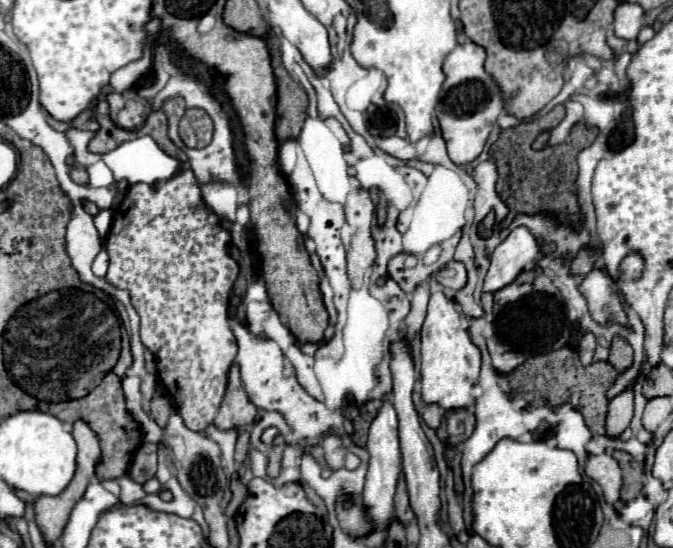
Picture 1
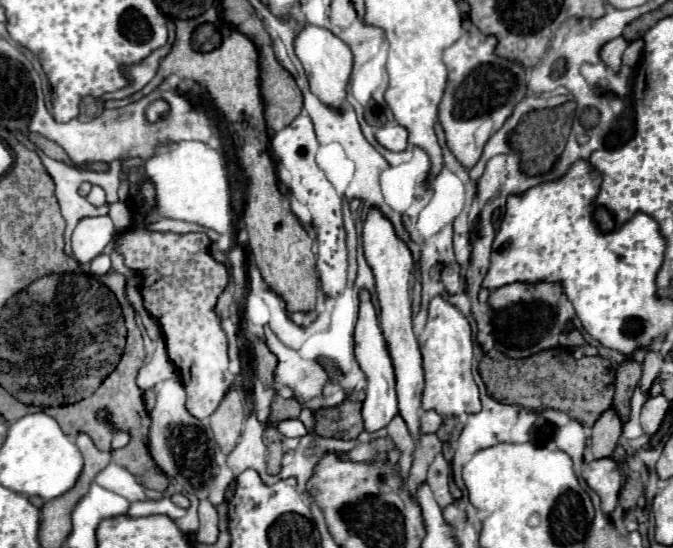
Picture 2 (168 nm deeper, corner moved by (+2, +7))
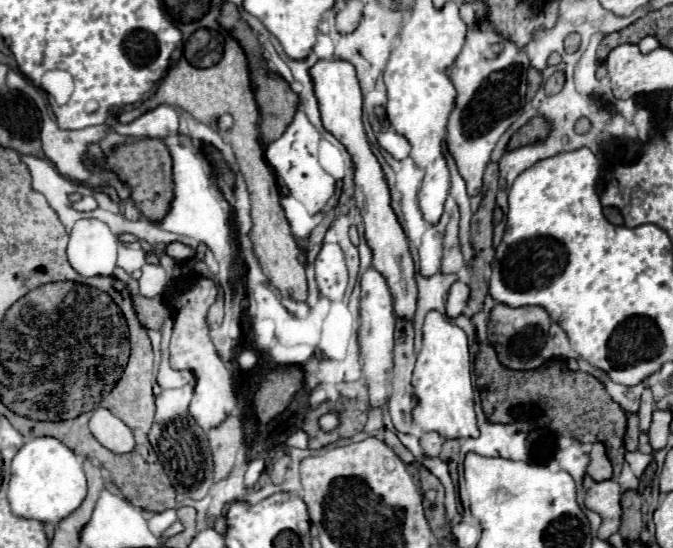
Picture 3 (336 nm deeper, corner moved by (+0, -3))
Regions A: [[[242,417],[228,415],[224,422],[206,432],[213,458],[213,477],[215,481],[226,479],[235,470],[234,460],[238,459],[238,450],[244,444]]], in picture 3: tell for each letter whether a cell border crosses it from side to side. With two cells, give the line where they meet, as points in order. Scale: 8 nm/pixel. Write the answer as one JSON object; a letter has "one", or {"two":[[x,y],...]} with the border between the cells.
{"A":"one"}

